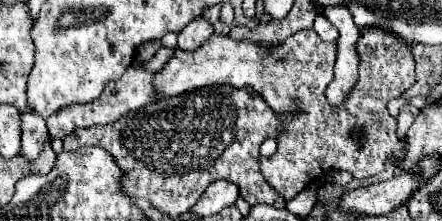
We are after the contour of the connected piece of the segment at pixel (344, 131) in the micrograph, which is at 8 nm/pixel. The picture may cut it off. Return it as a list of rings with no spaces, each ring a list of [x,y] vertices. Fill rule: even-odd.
[[[368,28],[360,30],[358,54],[358,80],[340,106],[330,106],[326,100],[326,88],[334,78],[336,44],[322,42],[314,30],[300,30],[272,50],[264,50],[254,42],[234,42],[228,36],[210,36],[196,50],[176,48],[166,66],[154,76],[154,90],[158,98],[164,98],[216,84],[252,86],[282,122],[282,134],[276,138],[278,148],[270,158],[260,156],[260,172],[288,202],[330,170],[346,170],[364,180],[382,172],[388,156],[394,164],[402,160],[404,142],[396,138],[396,118],[390,116],[386,104],[414,84],[412,52],[390,32]],[[354,126],[366,128],[362,144],[352,138]]]

